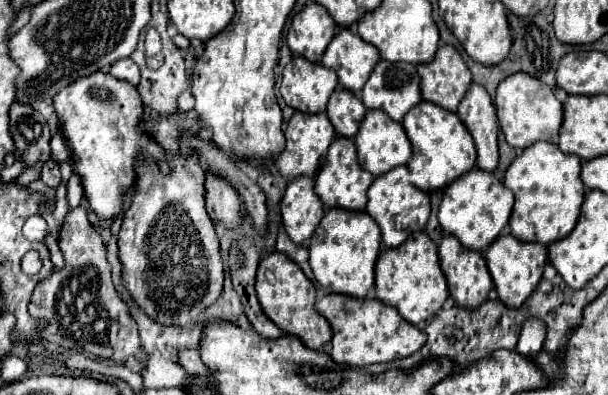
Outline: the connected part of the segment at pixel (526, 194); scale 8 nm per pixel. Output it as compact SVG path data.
M539 141L527 147L505 171L503 185L513 191L515 205L509 219L511 235L521 241L537 241L549 245L557 239L567 237L579 217L581 203L585 197L585 185L579 177L581 159L563 153L549 141Z

